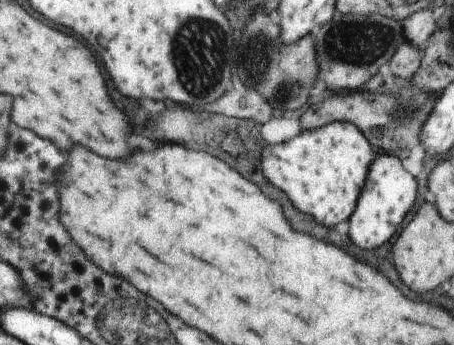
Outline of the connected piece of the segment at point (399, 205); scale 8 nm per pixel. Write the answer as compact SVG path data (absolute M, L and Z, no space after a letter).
M381 154L369 165L365 185L359 193L355 211L349 218L349 237L361 249L375 249L387 243L403 225L403 219L411 211L417 199L417 181L405 171L399 158L391 154Z

